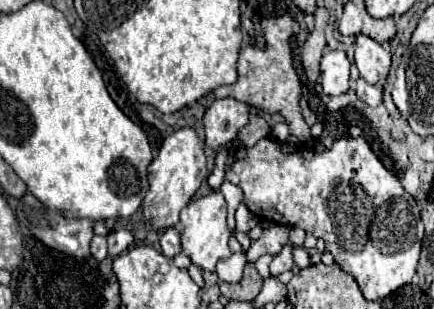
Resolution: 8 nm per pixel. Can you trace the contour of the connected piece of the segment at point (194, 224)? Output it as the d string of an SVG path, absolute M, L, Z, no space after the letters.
M210 191L204 197L192 199L180 213L180 225L182 225L182 251L192 259L194 265L206 271L214 271L216 263L220 259L230 257L228 237L230 231L226 227L226 201L220 191Z

